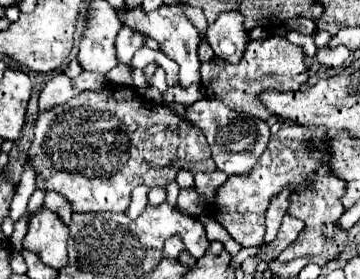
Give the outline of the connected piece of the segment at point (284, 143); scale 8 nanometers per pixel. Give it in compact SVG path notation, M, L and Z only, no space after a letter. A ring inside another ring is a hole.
M281 123L281 129L277 135L271 135L269 145L265 153L259 157L255 163L253 171L247 175L233 175L229 177L219 189L217 189L217 199L213 207L213 217L229 231L229 235L243 247L253 247L253 245L263 245L263 235L265 235L265 211L275 195L283 191L283 187L289 187L291 191L297 187L305 187L311 177L317 175L317 167L325 165L325 157L329 155L329 137L325 127L295 127L293 123Z

